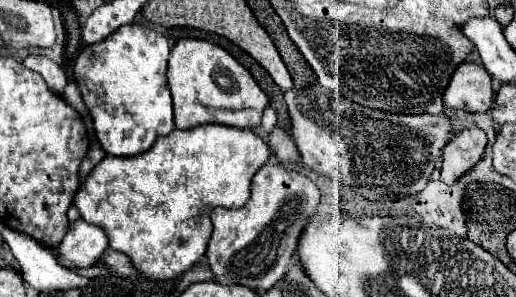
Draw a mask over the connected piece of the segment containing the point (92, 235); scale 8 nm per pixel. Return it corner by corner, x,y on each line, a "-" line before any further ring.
81,218
69,224
69,232
57,246
57,262
67,270
89,268
105,252
105,232
93,224
85,224

